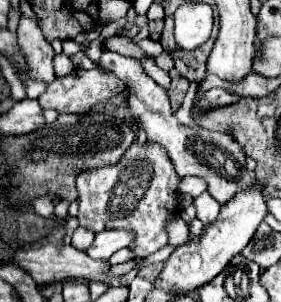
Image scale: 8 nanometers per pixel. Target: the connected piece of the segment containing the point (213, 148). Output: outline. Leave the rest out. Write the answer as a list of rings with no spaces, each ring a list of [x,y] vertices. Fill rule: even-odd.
[[[104,51],[100,65],[104,71],[108,69],[118,79],[128,83],[128,93],[130,93],[128,109],[130,109],[134,125],[140,125],[144,129],[150,143],[158,143],[166,149],[178,177],[184,177],[184,175],[202,177],[208,183],[208,193],[220,205],[224,205],[228,199],[232,199],[232,195],[236,195],[236,191],[244,191],[244,187],[248,187],[256,181],[254,175],[246,171],[244,153],[240,151],[240,145],[232,137],[228,137],[226,133],[216,133],[216,131],[206,131],[200,127],[182,125],[174,117],[168,91],[144,73],[142,63],[138,59],[124,57],[124,55],[118,55],[112,51]]]

